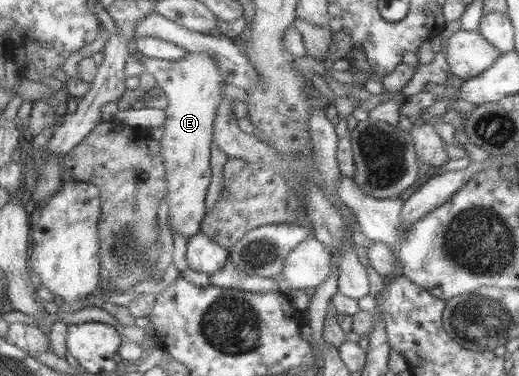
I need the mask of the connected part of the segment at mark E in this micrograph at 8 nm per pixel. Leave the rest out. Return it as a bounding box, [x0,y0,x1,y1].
[140,51,223,241]

